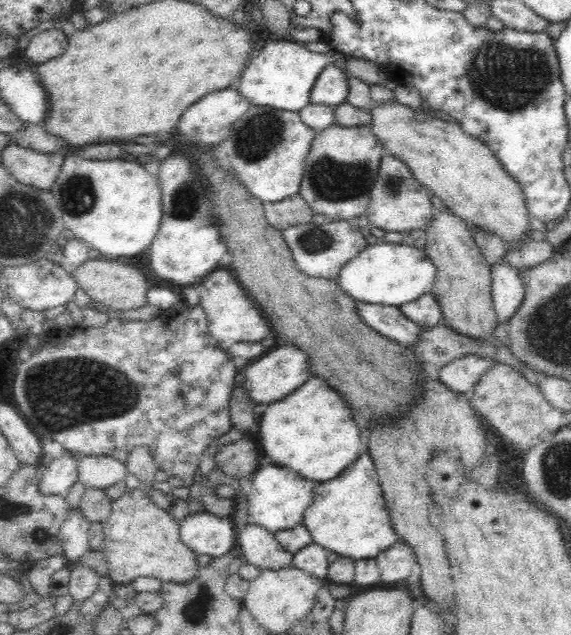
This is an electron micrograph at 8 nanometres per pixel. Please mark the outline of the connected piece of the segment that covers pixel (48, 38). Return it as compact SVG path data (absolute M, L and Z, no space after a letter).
M50 29L42 31L36 34L31 40L29 45L25 48L23 59L31 62L32 67L39 63L47 62L56 56L59 56L65 52L67 48L68 37L61 29Z

